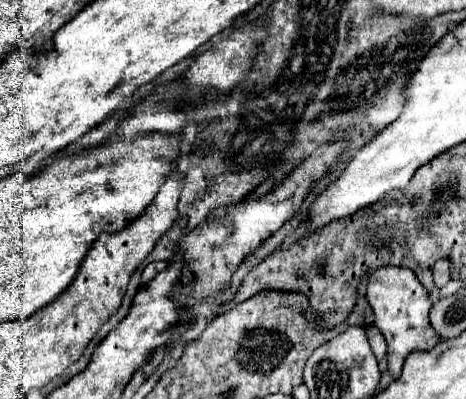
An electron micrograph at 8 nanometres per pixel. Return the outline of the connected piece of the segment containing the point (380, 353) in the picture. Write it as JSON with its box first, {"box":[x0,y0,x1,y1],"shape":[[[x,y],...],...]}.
{"box":[366,324,386,360],"shape":[[[374,324],[368,326],[366,332],[368,332],[368,340],[370,340],[370,346],[372,346],[372,352],[376,354],[378,360],[382,360],[386,356],[386,340],[384,340],[382,332]]]}

